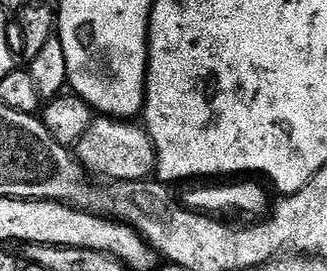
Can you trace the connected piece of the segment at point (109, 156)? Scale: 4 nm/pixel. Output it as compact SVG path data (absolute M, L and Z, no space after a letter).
M111 117L93 118L90 129L86 129L82 141L74 148L74 154L85 172L93 176L101 175L96 177L117 183L139 183L147 180L147 175L151 176L156 170L156 147L147 130L140 125L135 127L134 124L132 121Z

